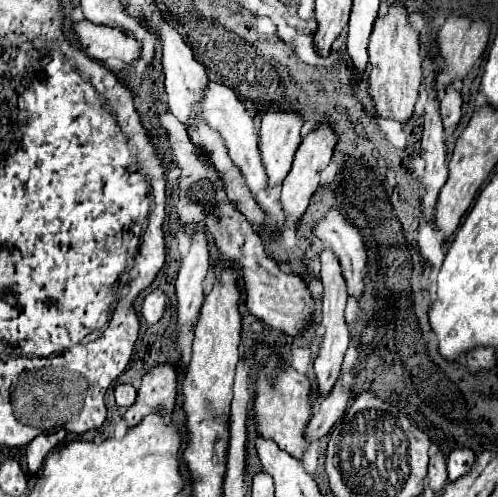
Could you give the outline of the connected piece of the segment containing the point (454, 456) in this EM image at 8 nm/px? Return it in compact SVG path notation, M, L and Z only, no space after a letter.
M458 447L448 455L448 481L456 481L462 475L466 475L466 471L470 471L472 463L474 463L476 455L470 447Z

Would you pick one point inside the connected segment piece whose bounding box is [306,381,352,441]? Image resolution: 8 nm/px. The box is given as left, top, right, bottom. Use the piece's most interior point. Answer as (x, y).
(324, 415)

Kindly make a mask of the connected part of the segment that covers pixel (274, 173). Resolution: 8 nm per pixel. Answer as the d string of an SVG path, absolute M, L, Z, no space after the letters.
M274 109L262 117L260 155L270 185L282 183L290 171L294 153L302 141L302 115L292 109Z

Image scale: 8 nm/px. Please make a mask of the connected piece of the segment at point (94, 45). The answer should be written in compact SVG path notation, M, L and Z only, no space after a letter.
M78 21L74 23L74 33L78 35L80 47L86 51L86 55L106 61L110 57L116 57L128 65L136 63L140 57L142 45L120 31L118 27L106 27L106 25L96 25L90 21Z

